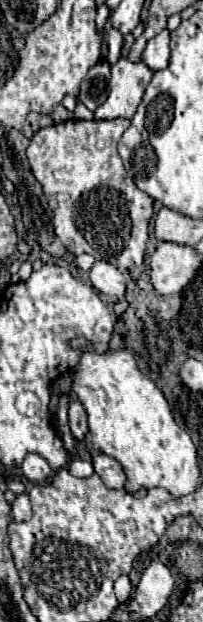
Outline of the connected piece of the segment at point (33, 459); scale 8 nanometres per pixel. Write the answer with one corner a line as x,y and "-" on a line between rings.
27,454
27,458
25,458
21,468
23,468
23,476
33,484
45,482
45,480
49,480
53,476
51,466
39,454

